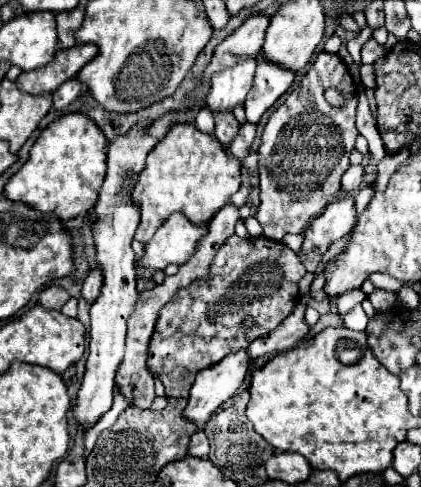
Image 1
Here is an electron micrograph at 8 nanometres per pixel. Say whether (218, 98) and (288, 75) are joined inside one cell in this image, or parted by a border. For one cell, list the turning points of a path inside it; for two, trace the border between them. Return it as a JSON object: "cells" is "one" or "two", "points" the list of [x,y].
{"cells":"two","points":[[244,103],[246,101],[247,95],[249,94],[249,91],[252,89],[253,86],[253,81],[255,78],[255,69],[257,66],[256,59]]}

